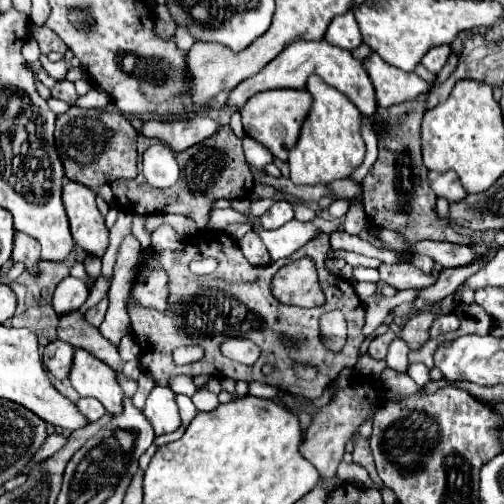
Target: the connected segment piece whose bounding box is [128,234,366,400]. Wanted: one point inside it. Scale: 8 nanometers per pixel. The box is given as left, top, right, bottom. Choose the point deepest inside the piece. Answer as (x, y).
(203, 311)

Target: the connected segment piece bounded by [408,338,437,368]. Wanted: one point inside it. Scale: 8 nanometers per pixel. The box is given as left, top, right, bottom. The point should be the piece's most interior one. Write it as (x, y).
(425, 354)

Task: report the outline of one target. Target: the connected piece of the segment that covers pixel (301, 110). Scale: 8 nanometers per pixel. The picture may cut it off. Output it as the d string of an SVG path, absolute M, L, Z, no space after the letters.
M268 90L264 94L256 94L240 110L244 132L246 136L264 144L276 158L288 160L288 152L300 138L300 126L304 124L310 106L312 96L308 94L308 90Z

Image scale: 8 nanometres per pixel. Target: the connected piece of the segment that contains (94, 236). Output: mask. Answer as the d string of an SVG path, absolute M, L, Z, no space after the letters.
M66 180L62 186L62 202L74 242L88 254L102 258L108 248L108 228L96 206L96 192L78 182Z

